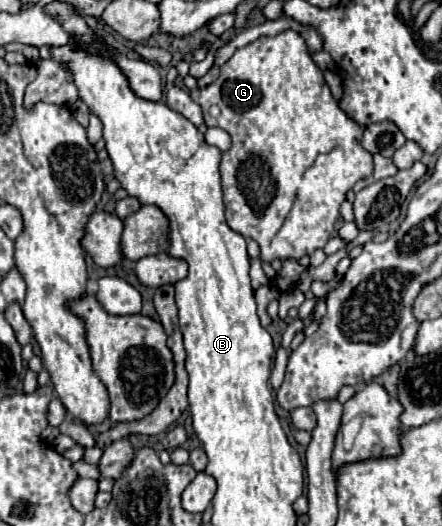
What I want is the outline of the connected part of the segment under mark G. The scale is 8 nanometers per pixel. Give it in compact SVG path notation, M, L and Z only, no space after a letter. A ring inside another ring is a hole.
M293 30L277 36L261 36L249 46L235 50L227 66L221 66L221 76L205 88L191 90L191 98L203 108L205 124L223 128L233 140L221 158L227 224L245 238L253 238L261 246L261 260L267 262L275 258L299 260L323 248L335 232L345 194L357 180L371 178L373 156L361 146L363 128L339 108L305 40ZM211 106L219 108L219 116L209 114Z

